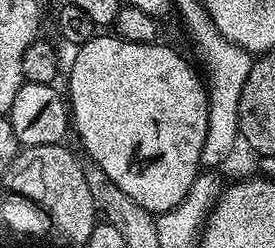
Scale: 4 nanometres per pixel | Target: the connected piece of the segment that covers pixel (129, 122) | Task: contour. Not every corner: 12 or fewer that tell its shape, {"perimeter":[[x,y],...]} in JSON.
{"perimeter":[[163,41],[75,48],[70,123],[142,209],[202,171],[205,80]]}

